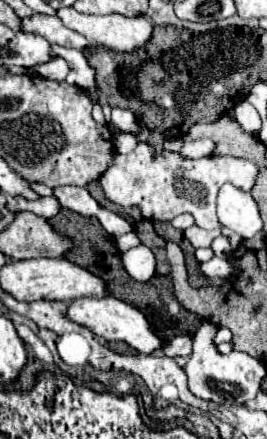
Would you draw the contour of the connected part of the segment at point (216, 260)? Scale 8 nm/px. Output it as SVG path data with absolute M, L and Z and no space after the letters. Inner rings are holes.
M214 256L207 262L199 264L199 271L202 275L209 278L221 277L227 279L233 273L230 265L226 263L226 259L217 256Z

